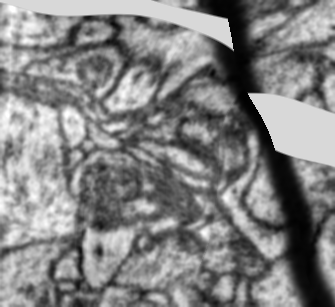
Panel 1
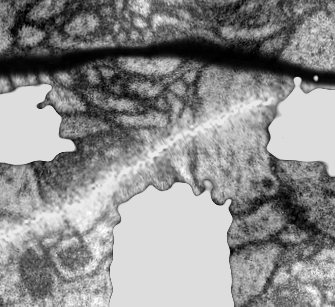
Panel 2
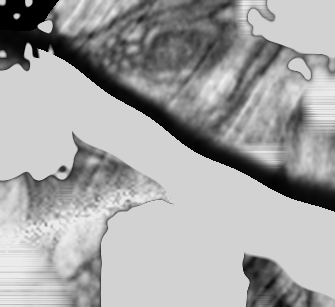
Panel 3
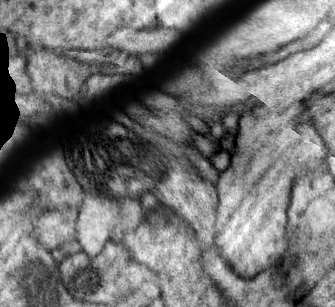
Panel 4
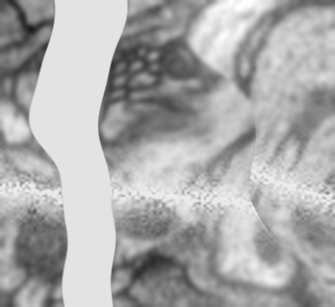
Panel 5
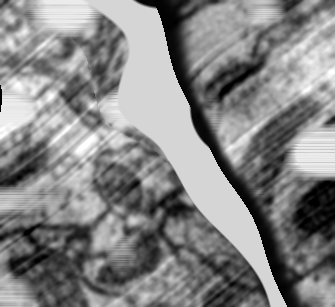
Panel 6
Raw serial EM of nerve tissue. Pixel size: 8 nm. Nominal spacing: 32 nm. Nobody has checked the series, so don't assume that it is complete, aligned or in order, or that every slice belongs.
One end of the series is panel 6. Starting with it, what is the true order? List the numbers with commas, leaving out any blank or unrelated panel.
6, 5, 4, 3, 2, 1

